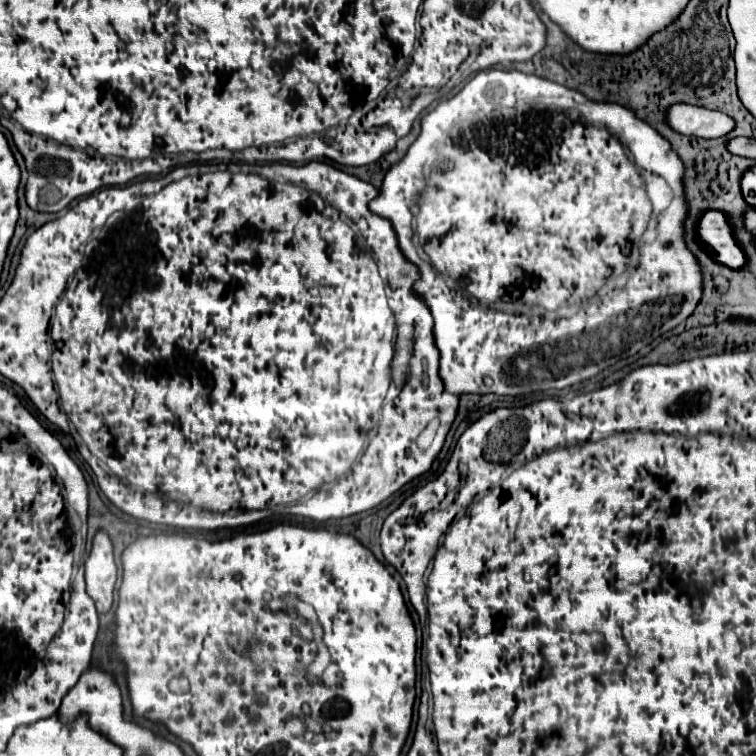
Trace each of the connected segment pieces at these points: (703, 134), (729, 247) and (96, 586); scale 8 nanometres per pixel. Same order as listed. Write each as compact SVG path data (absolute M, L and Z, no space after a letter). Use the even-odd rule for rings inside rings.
M675 104L667 108L665 118L671 130L699 138L721 138L735 126L727 114L691 104Z
M713 210L703 212L695 230L703 246L707 248L707 254L711 254L713 260L729 268L745 266L745 256L731 234L727 218L721 212L713 212Z
M99 530L93 538L93 548L85 562L85 580L87 592L95 600L97 612L109 612L113 606L117 564L113 556L113 542L105 530Z

